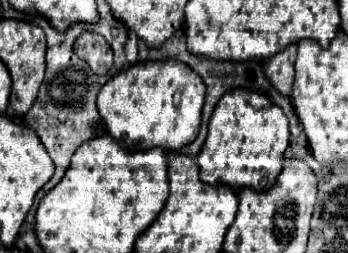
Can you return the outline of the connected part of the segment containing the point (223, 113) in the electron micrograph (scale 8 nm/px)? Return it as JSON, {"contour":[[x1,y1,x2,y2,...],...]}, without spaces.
{"contour":[[230,88,214,108,206,142,196,158,200,178,208,184,228,184,234,190,244,186,268,190,282,170,288,138,288,118,280,106,256,90]]}

